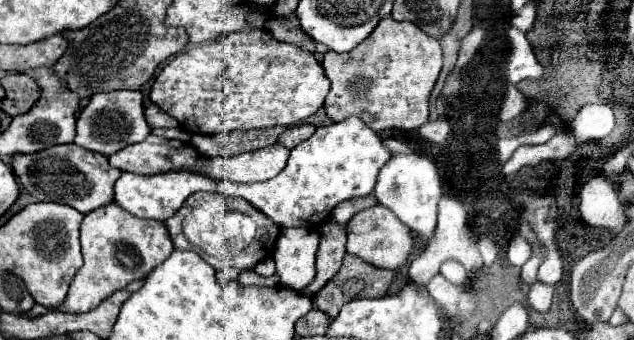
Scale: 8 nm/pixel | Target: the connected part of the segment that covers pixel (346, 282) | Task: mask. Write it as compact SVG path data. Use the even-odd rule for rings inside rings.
M345 254L341 270L311 300L313 300L313 306L317 310L323 310L329 318L335 318L339 314L341 306L347 304L347 302L351 302L351 300L359 300L359 298L381 298L381 296L385 296L387 290L389 290L391 280L393 280L393 276L395 276L395 272L391 272L391 270L381 270L381 268L369 266L361 258Z

